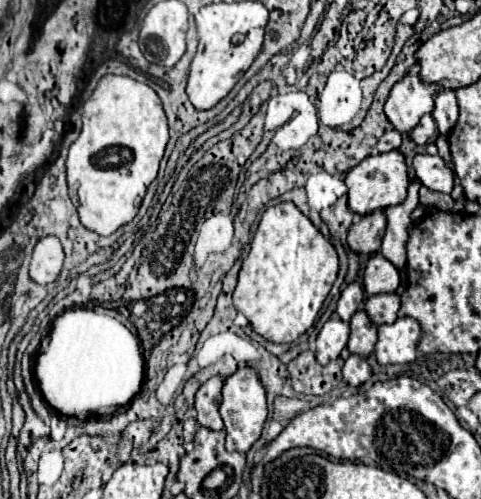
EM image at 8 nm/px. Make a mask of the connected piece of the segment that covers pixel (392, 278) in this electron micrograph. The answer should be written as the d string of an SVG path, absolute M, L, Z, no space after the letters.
M374 254L368 260L366 272L364 272L364 290L368 296L378 292L396 292L400 284L398 270L394 264L390 264L382 254Z

